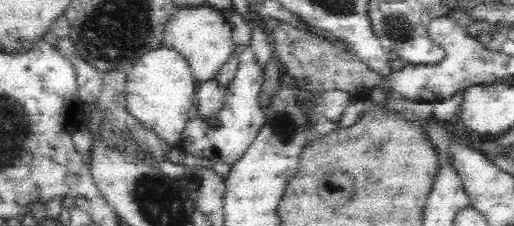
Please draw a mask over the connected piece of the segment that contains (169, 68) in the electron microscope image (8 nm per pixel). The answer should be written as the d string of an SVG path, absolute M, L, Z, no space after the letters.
M162 45L157 51L144 53L131 67L127 74L125 105L137 124L151 130L167 146L175 147L190 118L187 113L193 107L196 88L187 60L179 52Z

